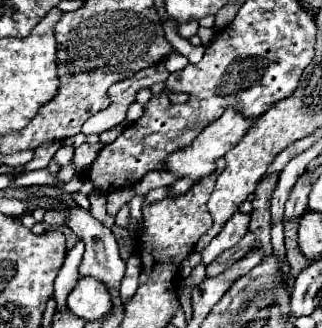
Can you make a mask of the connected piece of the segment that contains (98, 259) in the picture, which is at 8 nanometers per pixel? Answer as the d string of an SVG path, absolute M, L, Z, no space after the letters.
M68 205L70 213L68 213L68 227L84 241L86 245L86 251L84 251L84 257L82 257L82 263L78 267L80 275L82 277L94 277L98 281L102 281L108 289L118 289L120 283L122 283L122 277L124 277L124 269L126 269L126 263L120 259L120 253L118 253L118 243L116 243L116 237L112 235L112 231L102 225L100 221L96 221L88 211L80 209L78 205Z

